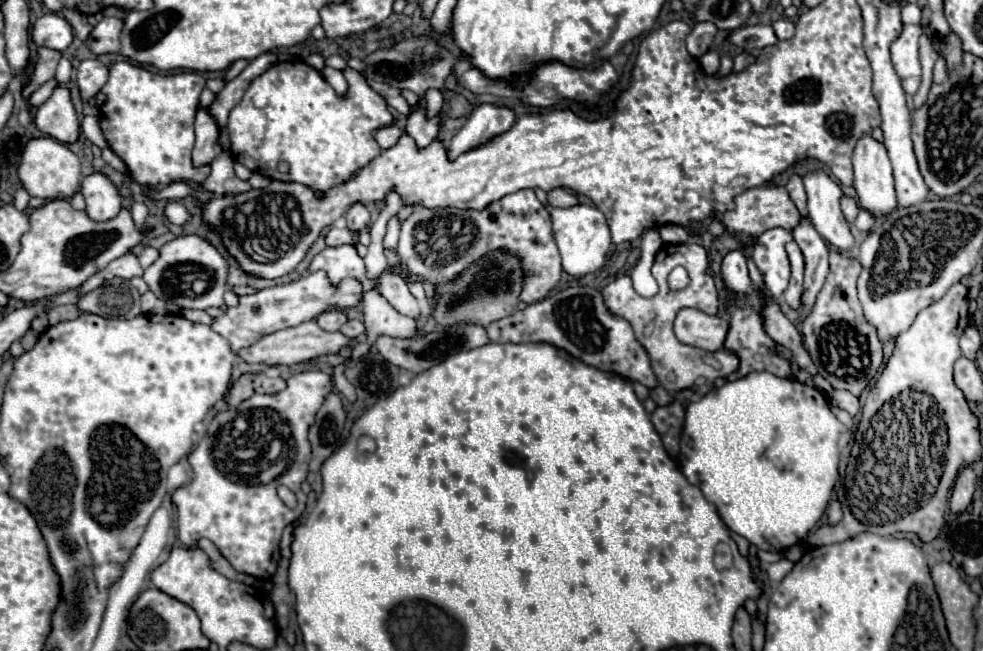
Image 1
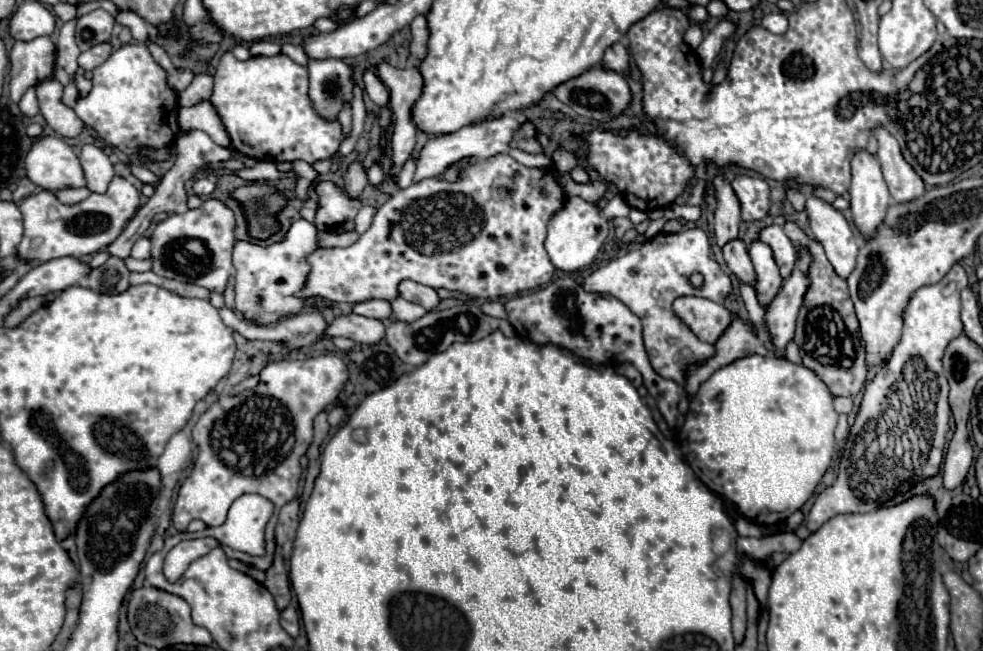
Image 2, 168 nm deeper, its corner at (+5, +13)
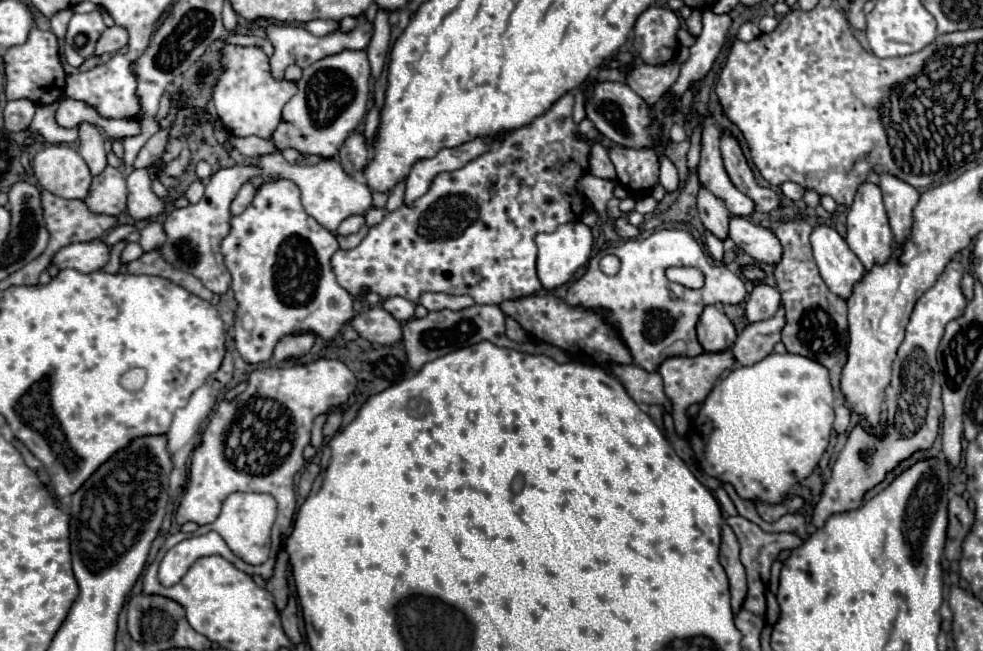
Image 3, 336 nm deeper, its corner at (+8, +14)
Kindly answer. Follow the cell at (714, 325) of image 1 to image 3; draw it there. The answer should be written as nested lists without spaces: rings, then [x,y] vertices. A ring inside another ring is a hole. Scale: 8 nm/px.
[[[706,306],[698,320],[698,342],[706,352],[724,352],[734,346],[736,330],[722,310]]]

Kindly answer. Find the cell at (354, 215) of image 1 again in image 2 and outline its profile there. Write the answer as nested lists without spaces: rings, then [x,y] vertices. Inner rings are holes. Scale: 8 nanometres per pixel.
[[[351,163],[347,173],[345,173],[345,185],[343,185],[347,197],[359,199],[365,185],[367,185],[367,173],[365,173],[363,165],[361,163]]]

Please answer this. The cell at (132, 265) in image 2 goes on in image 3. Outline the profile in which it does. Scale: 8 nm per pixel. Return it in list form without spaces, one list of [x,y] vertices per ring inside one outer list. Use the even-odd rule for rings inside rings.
[[[150,222],[142,232],[140,232],[140,246],[148,252],[166,242],[166,232],[160,222]]]

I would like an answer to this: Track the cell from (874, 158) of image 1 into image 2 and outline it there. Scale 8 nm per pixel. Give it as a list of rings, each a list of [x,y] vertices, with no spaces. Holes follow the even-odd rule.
[[[867,149],[855,151],[851,159],[851,175],[851,213],[857,229],[863,237],[867,237],[883,221],[883,215],[891,205],[891,193],[883,179],[877,155]]]

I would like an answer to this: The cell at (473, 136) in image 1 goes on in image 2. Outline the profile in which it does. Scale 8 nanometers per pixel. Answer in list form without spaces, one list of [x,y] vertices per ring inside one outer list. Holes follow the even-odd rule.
[[[499,115],[499,117],[489,117],[489,119],[483,119],[483,121],[471,123],[467,127],[461,127],[455,133],[431,137],[427,141],[427,145],[419,153],[415,181],[427,179],[427,177],[437,177],[451,163],[457,163],[457,161],[461,161],[465,157],[471,157],[471,159],[489,159],[489,157],[499,155],[499,153],[511,153],[513,157],[517,157],[517,161],[521,165],[527,165],[527,167],[537,167],[537,169],[541,169],[541,167],[553,167],[553,161],[551,161],[549,155],[527,155],[527,153],[521,153],[521,151],[513,151],[509,147],[509,141],[511,141],[513,133],[519,129],[519,125],[521,123],[517,119],[513,119],[511,115]]]

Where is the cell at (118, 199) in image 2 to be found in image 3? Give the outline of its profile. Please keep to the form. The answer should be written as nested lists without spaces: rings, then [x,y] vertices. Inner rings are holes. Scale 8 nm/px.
[[[106,166],[106,170],[94,178],[90,194],[84,202],[96,214],[118,216],[126,210],[126,194],[126,180],[120,170]]]

